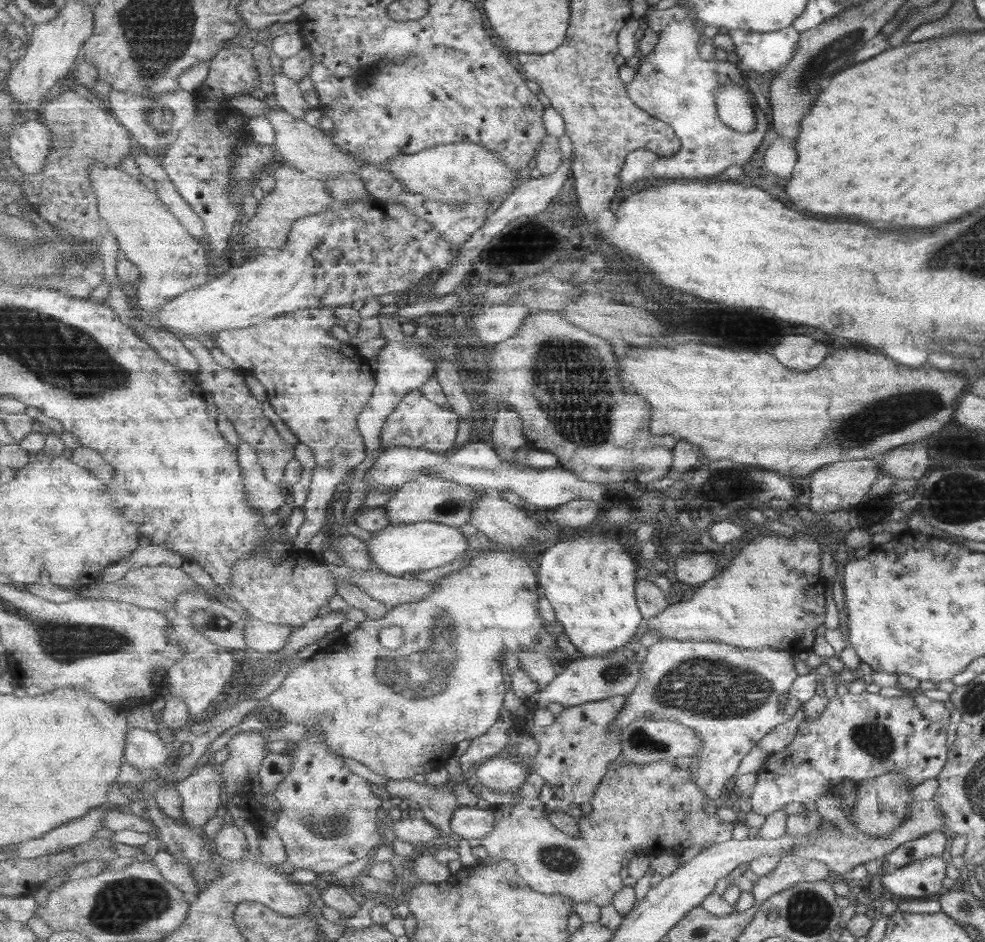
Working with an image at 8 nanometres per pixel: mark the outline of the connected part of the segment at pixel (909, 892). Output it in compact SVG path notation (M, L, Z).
M942 855L927 856L898 868L893 874L886 873L882 884L897 900L922 899L942 893L947 864Z

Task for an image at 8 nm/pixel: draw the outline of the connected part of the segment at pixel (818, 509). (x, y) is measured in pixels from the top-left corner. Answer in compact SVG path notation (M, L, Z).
M872 459L843 460L820 467L812 474L811 499L812 512L822 516L836 510L852 510L870 492L870 487L882 477L879 461Z

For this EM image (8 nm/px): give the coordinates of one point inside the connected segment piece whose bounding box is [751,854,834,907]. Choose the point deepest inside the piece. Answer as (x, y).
(792, 869)

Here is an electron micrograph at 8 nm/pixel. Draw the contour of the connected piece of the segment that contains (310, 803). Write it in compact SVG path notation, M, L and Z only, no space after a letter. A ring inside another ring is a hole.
M310 727L308 728L309 739L302 740L300 742L300 746L298 746L298 750L292 753L293 762L293 773L290 773L282 782L281 786L278 787L278 790L275 792L275 795L279 797L280 802L284 807L284 814L279 814L279 818L277 823L275 824L275 829L279 832L279 835L285 840L287 851L289 854L289 862L296 869L306 869L312 870L318 874L318 876L324 881L330 881L336 872L340 872L344 866L348 866L348 864L352 864L352 862L356 862L356 860L360 860L360 858L366 858L366 856L375 856L378 850L378 846L382 845L382 836L380 836L380 831L382 828L378 828L378 810L380 808L384 808L382 804L384 804L383 793L379 793L375 788L374 784L370 783L366 778L362 777L361 773L354 773L353 768L350 765L344 762L344 758L341 755L338 755L332 748L331 745L328 744L326 740L324 740L324 736L322 736L322 731L318 727Z

